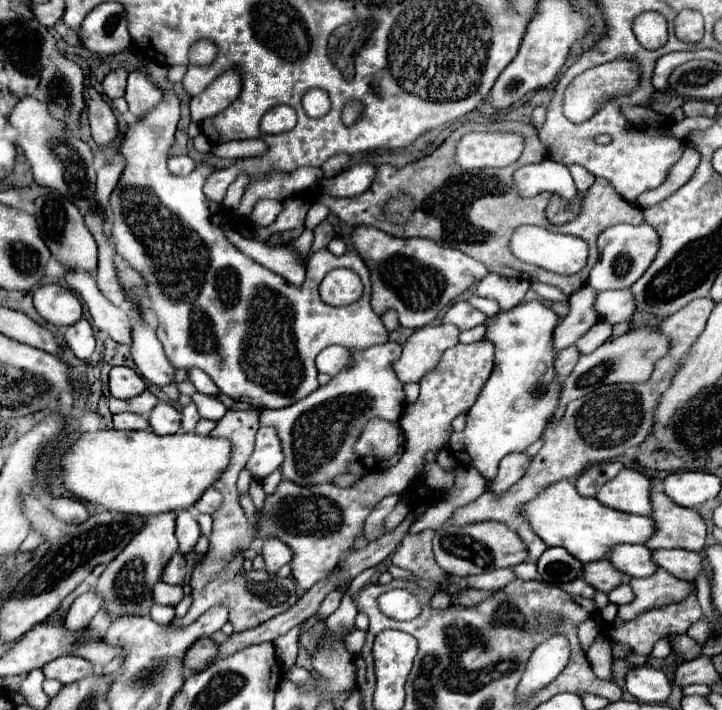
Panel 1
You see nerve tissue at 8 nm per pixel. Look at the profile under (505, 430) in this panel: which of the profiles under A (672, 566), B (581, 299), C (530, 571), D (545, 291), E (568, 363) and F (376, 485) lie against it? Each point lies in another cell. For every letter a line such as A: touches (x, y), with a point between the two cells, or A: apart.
A: apart
B: touches (552, 337)
C: apart
D: touches (541, 299)
E: touches (555, 366)
F: touches (488, 377)

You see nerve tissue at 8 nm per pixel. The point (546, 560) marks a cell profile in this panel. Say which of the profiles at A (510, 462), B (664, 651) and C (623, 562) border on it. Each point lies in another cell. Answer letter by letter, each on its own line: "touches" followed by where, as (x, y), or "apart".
A: apart
B: apart
C: apart

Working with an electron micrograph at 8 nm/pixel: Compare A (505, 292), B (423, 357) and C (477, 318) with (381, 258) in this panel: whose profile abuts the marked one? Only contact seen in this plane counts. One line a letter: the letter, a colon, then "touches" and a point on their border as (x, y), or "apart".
A: touches (480, 279)
B: touches (424, 325)
C: touches (446, 308)

